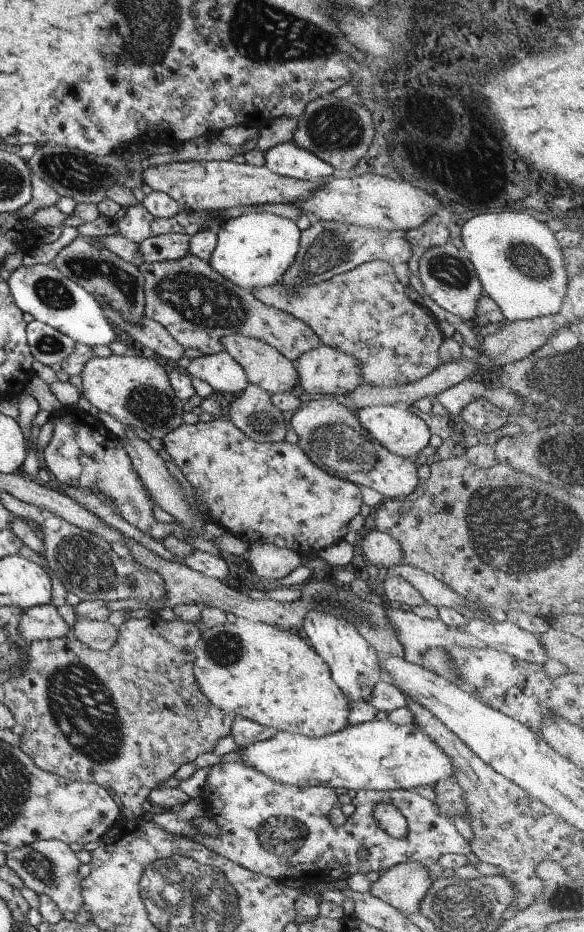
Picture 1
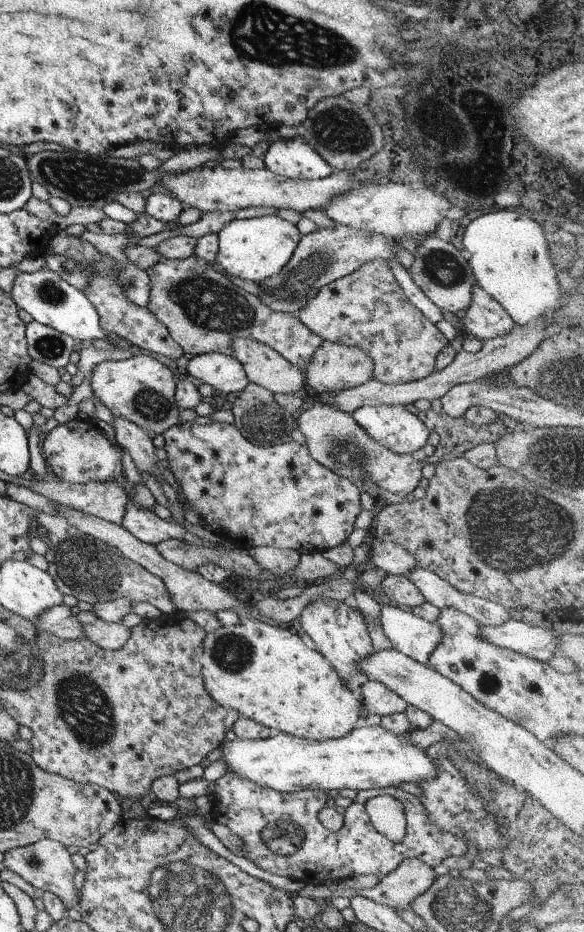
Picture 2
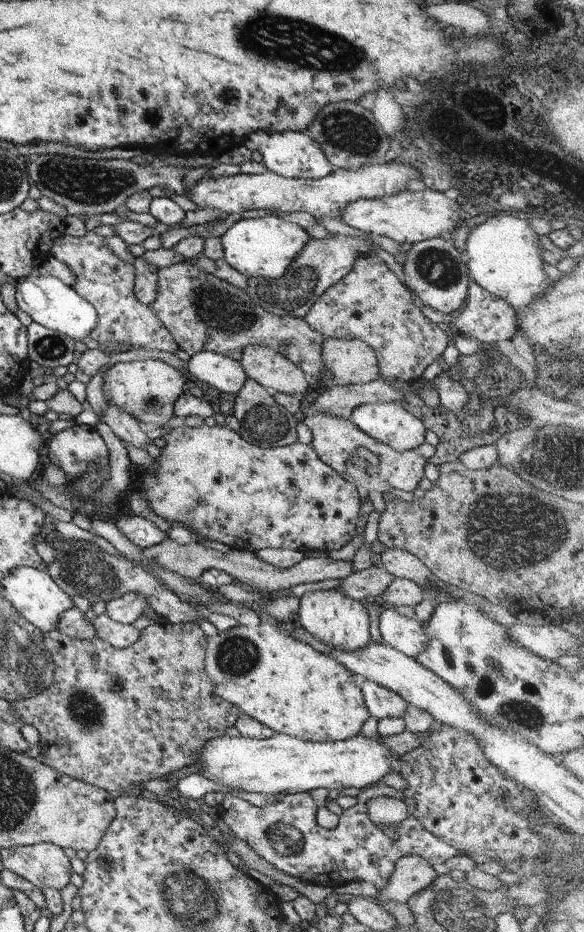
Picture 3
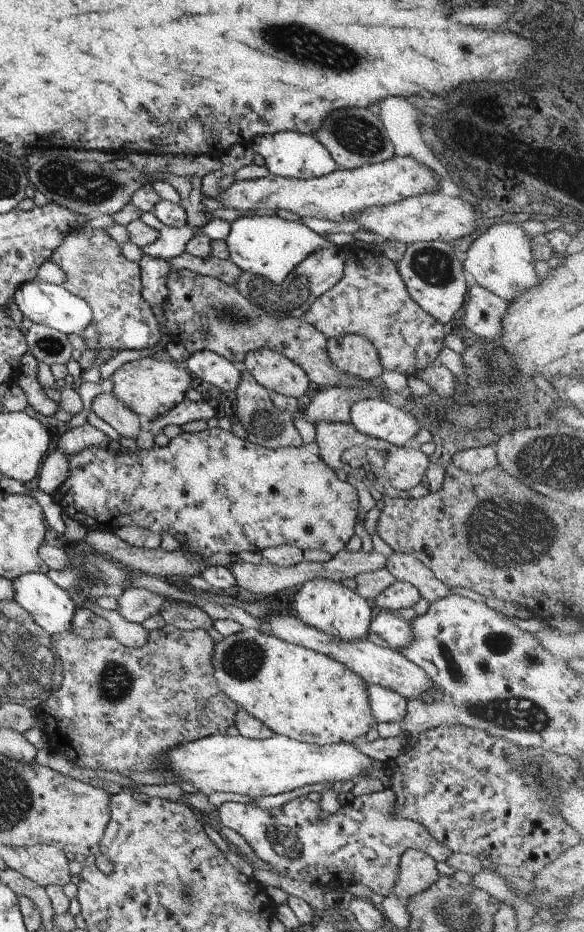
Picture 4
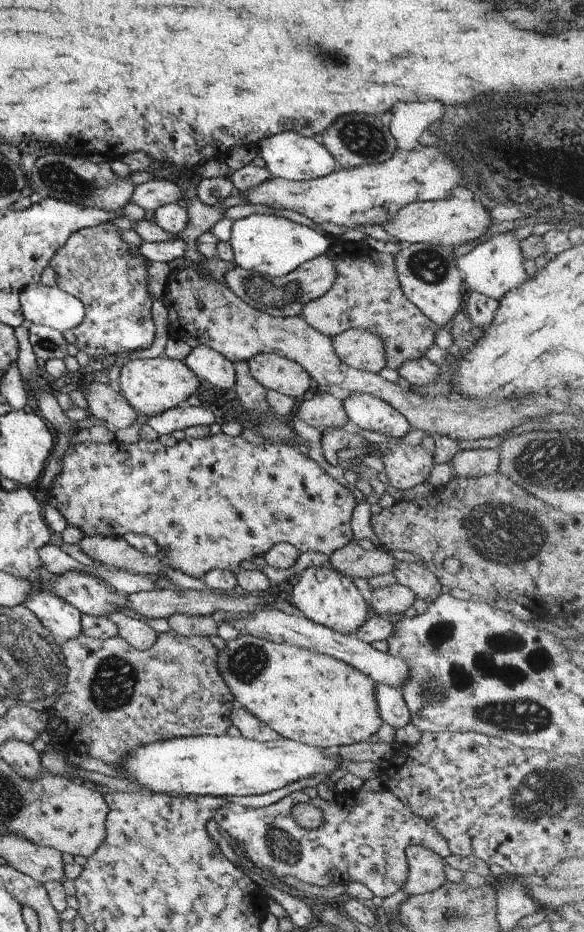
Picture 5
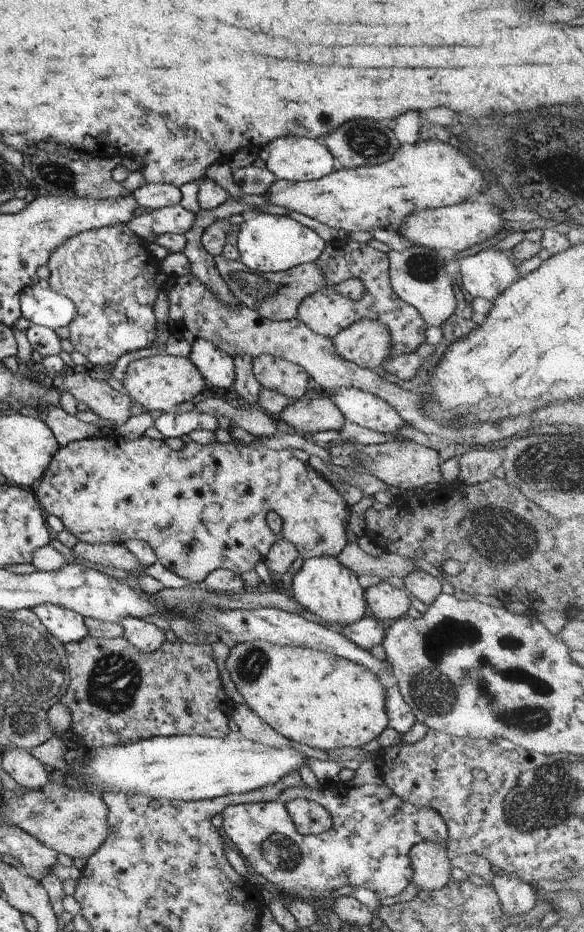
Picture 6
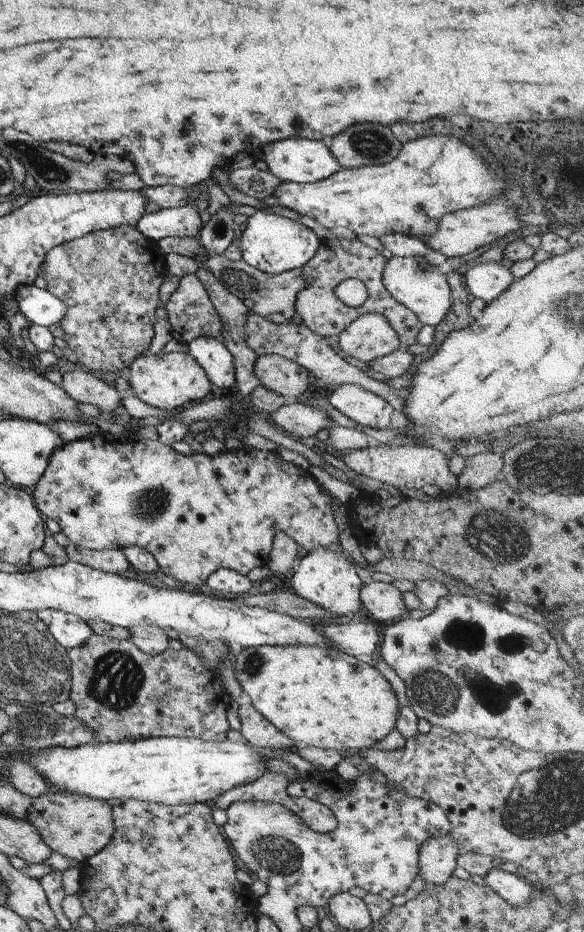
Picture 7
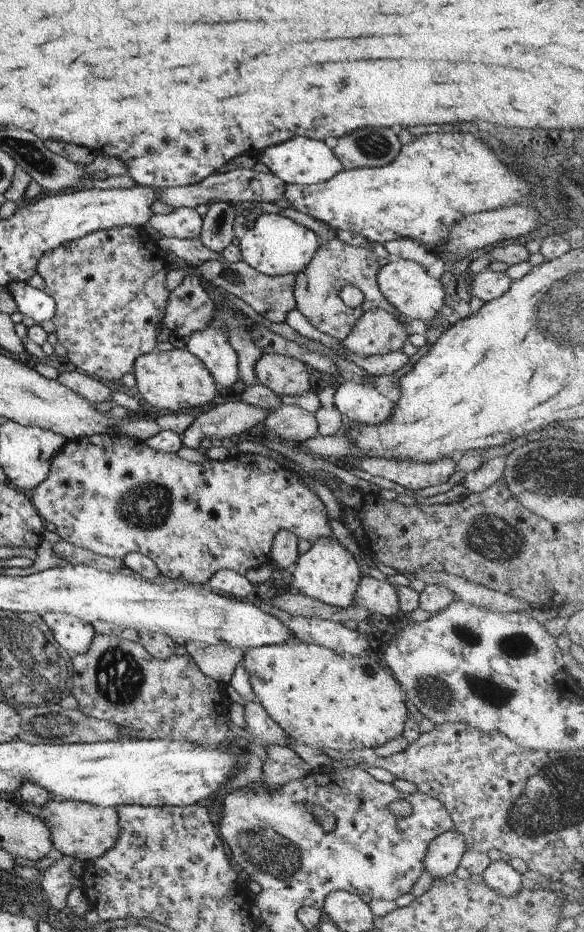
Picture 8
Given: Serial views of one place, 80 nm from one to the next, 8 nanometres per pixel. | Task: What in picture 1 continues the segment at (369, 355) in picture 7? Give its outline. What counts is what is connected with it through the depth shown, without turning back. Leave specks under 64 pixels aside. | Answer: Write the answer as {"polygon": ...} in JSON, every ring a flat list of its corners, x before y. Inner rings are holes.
{"polygon":[[319,344,308,350,294,364,298,376,297,385,309,394,341,398,362,382,360,362,354,356,327,345]]}

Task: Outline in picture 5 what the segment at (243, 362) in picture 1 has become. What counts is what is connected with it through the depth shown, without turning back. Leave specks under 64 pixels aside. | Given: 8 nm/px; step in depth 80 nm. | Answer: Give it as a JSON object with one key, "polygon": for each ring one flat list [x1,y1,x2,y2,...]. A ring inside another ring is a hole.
{"polygon":[[259,353,248,358,251,376,263,388,300,399,309,388,310,376,297,364,275,353]]}

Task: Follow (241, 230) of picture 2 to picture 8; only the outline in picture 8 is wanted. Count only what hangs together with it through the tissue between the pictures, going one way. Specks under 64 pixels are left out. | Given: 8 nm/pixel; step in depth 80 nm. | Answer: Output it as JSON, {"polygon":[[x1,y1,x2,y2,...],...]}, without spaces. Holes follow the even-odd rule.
{"polygon":[[262,213,248,225,238,243,242,261,256,271,270,277,275,275,296,275,301,272,309,264,311,257,320,245,318,237,311,229,307,229,277,213]]}

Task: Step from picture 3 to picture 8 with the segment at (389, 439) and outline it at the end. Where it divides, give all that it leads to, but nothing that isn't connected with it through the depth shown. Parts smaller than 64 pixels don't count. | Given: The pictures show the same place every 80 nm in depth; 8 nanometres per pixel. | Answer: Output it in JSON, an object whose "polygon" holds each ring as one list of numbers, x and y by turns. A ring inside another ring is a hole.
{"polygon":[[357,377,339,380,333,394,333,404,350,421,371,426,383,422,394,405,377,392,369,380]]}

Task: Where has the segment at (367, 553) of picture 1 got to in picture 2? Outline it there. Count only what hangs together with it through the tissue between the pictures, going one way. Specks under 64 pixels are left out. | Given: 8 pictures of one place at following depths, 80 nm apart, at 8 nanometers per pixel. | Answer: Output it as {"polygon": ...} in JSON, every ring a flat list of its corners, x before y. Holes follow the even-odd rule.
{"polygon":[[375,534,371,535,370,560,375,568,384,570,387,575,407,575,417,567,415,558,402,546,392,542,377,539]]}

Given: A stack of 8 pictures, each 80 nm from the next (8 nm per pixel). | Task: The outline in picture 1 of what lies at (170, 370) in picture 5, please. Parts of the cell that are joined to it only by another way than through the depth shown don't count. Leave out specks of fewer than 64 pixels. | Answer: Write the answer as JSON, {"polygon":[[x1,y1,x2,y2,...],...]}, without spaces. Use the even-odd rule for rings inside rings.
{"polygon":[[138,351,130,356,110,355,108,357,96,357,86,361,80,372,81,384,78,388,80,396,87,399,98,412,107,412,127,427,145,430,151,437,162,439,168,432,177,428,181,423,183,414,183,403,172,391,168,374,165,373,163,366,155,363,151,356,142,355]]}

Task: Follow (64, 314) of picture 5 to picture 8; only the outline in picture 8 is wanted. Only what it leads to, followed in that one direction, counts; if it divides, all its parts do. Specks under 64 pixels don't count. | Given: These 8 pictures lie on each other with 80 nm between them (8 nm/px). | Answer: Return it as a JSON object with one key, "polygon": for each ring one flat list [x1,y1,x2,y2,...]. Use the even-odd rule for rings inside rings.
{"polygon":[[15,281,6,286,7,292,13,298,18,312,26,317,26,321,49,321,54,315,54,300,44,291,34,289,23,281]]}

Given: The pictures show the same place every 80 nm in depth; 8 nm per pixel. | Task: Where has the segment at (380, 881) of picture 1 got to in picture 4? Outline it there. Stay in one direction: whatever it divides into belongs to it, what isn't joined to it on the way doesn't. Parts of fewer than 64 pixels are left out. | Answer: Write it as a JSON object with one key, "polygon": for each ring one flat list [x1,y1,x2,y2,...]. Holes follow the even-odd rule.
{"polygon":[[408,848,400,856,398,879,392,893,406,901,410,896,428,889,440,877,435,863,427,853]]}

